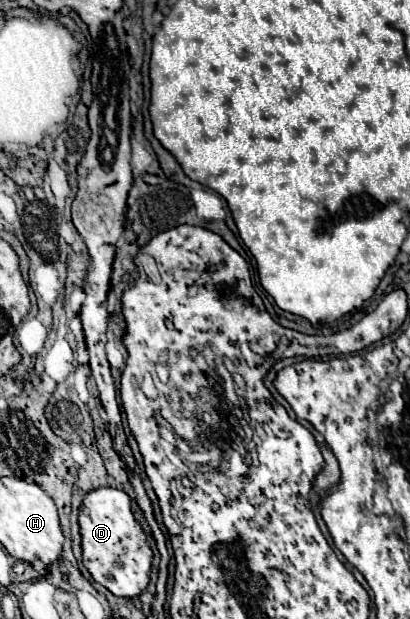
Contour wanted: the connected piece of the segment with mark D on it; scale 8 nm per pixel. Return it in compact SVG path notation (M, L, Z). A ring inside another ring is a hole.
M113 487L95 489L85 495L79 511L83 563L91 577L117 597L137 597L149 585L153 551L133 515L131 497Z

